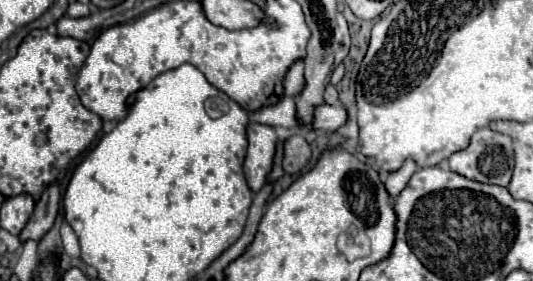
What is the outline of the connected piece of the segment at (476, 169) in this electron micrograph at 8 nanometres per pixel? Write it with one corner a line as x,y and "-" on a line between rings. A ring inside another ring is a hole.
482,127
472,135
470,145
466,149
462,149
462,151
448,157
448,163
450,163
450,169
454,173
460,173
460,175
464,175
468,179
506,187
510,183
512,169
514,169
512,139
508,135
502,135
502,133
496,133
496,131
488,129
488,127

